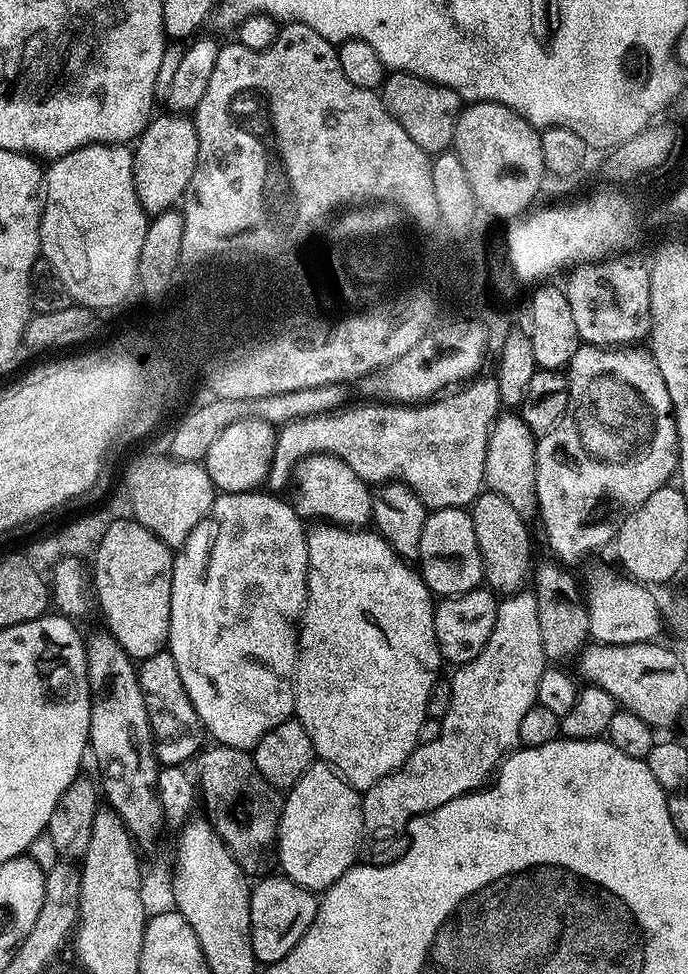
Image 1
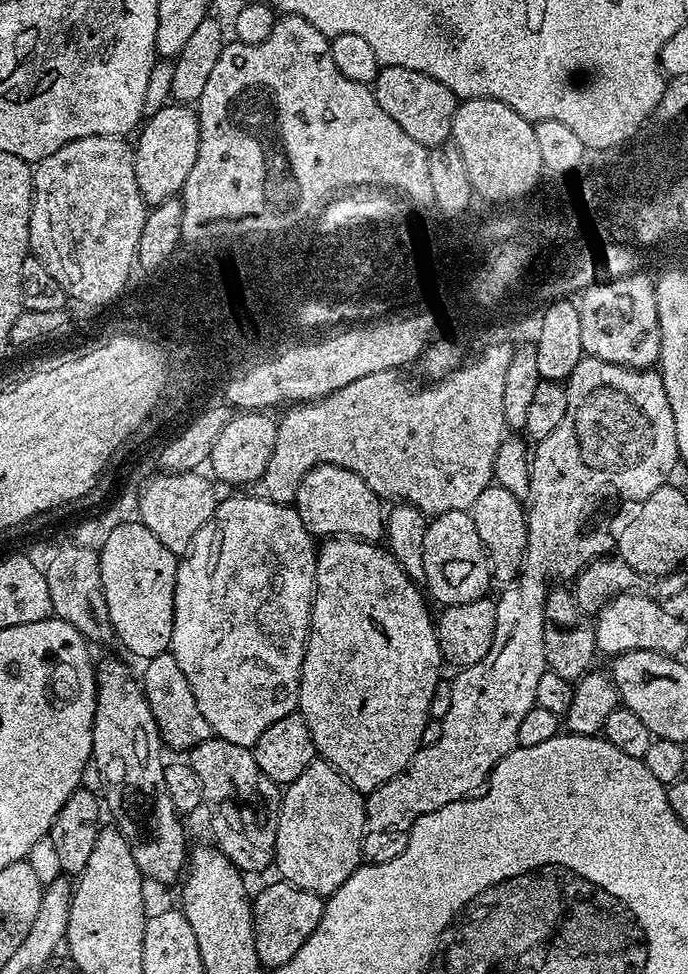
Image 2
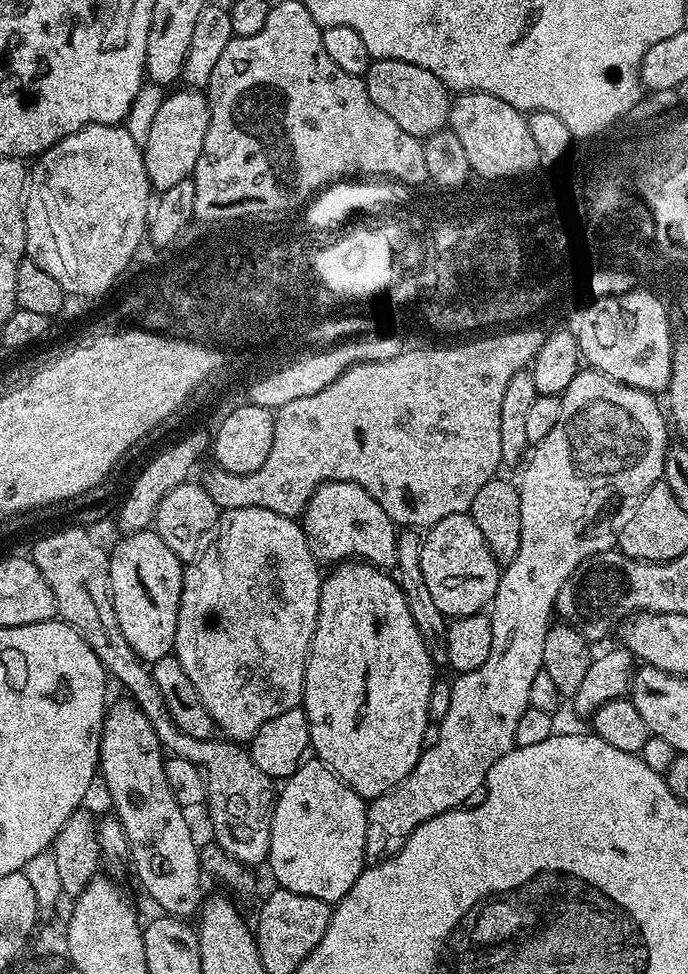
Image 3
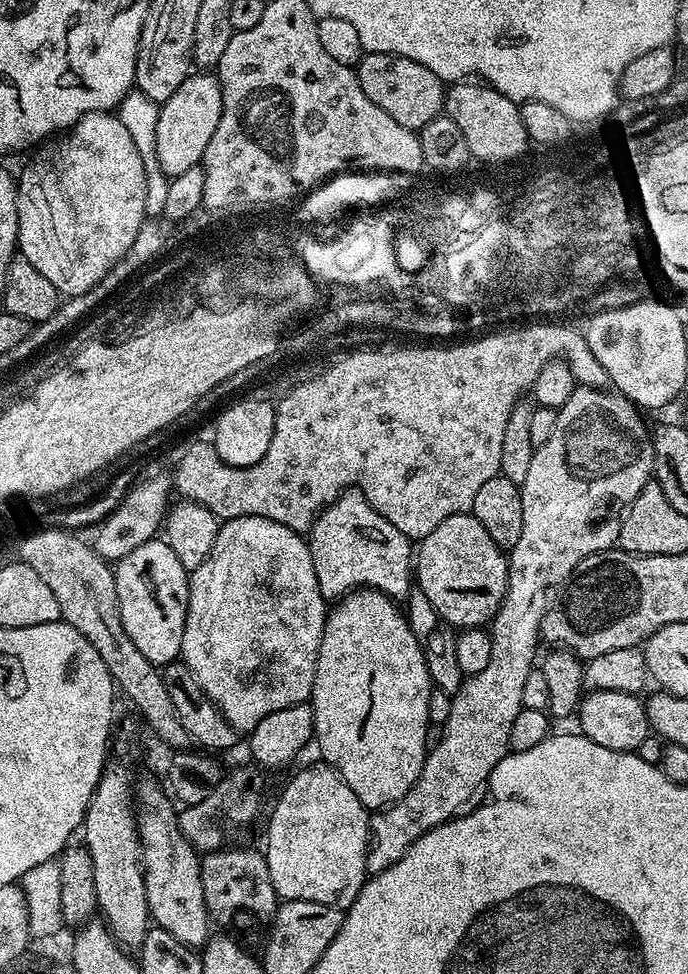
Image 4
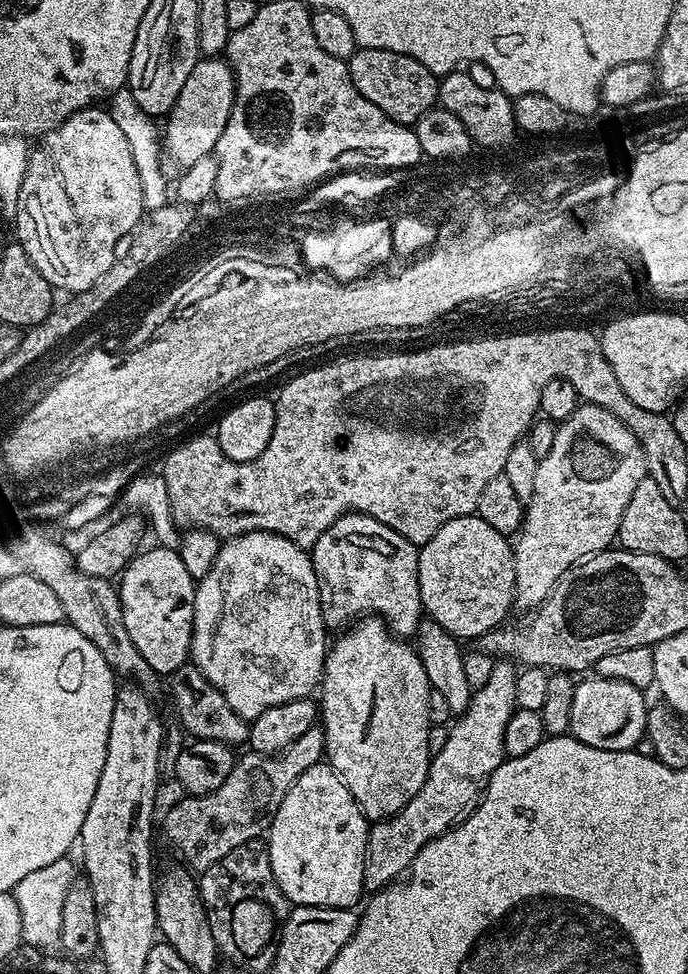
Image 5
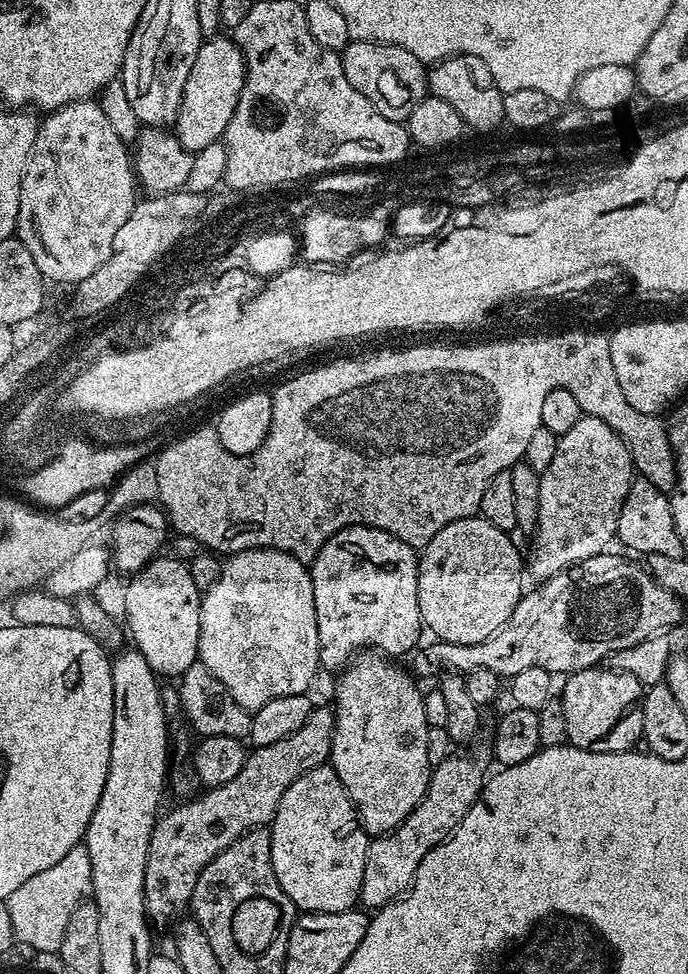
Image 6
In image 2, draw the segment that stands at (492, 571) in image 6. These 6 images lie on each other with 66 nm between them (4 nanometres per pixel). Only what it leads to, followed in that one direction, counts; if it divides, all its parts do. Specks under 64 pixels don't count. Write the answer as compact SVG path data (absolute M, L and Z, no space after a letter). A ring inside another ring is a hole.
M443 512L429 519L426 538L422 538L422 566L423 583L428 584L427 595L431 599L433 596L440 606L481 600L489 595L492 569L488 566L482 538L478 538L478 529L468 512Z

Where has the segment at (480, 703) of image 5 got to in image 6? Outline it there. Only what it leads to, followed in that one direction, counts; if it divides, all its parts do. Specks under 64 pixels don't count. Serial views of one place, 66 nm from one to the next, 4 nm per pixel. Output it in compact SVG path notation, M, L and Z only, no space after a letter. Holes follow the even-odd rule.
M453 754L435 765L422 802L414 806L412 813L393 832L369 839L359 903L365 909L379 910L405 895L415 881L418 866L422 866L422 858L452 835L462 818L466 818L469 810L481 799L485 783L483 766L468 756Z

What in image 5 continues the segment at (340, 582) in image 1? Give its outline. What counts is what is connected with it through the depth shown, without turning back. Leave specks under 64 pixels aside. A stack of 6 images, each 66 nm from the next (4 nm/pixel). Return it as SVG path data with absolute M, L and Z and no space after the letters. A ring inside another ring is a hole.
M371 614L361 617L337 636L340 637L337 640L335 637L331 641L329 650L324 655L324 674L320 677L320 687L318 689L318 720L324 730L324 754L327 763L331 764L332 769L340 775L342 782L350 790L350 794L354 794L358 806L365 816L368 817L369 821L388 820L394 814L398 814L398 810L402 810L402 806L406 806L406 802L410 802L410 798L414 798L414 794L418 794L418 790L422 790L422 782L426 782L430 759L428 730L433 725L430 718L430 694L433 690L428 685L426 670L418 658L415 647L411 643L397 638L389 631L387 625L381 620L381 617Z

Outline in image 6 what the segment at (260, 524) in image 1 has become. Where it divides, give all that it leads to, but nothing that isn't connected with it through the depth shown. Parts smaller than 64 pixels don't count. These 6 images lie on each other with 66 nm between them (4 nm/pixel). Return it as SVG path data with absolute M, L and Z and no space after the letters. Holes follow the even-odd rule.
M250 548L245 552L233 552L223 561L223 568L217 581L212 586L202 592L200 597L200 637L198 638L198 650L200 651L199 663L206 666L206 670L210 670L210 674L214 674L214 678L218 678L218 682L222 682L222 686L226 686L226 690L230 690L230 695L234 697L234 702L238 702L238 706L242 706L248 712L256 712L262 706L266 706L266 702L274 702L274 698L287 698L289 694L305 694L309 691L308 687L316 680L316 672L321 671L320 667L320 643L318 642L318 618L314 610L314 586L312 585L312 574L309 565L302 563L298 558L294 558L290 554L286 554L277 548Z

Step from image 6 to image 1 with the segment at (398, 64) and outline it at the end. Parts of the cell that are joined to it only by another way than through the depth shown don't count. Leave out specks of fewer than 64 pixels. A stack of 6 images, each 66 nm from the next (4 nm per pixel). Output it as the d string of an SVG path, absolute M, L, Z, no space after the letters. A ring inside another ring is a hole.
M389 71L379 93L398 126L402 126L402 130L406 130L406 134L410 134L424 152L439 154L452 148L454 126L462 111L462 101L457 92L409 72Z

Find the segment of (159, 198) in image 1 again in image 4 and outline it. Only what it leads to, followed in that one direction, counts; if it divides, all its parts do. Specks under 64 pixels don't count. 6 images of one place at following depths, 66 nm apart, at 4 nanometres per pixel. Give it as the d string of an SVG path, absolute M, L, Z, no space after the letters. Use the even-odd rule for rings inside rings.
M204 70L188 76L186 82L160 104L156 157L169 178L203 161L206 146L210 146L210 138L214 138L214 130L218 130L218 118L222 118L222 86L215 75Z

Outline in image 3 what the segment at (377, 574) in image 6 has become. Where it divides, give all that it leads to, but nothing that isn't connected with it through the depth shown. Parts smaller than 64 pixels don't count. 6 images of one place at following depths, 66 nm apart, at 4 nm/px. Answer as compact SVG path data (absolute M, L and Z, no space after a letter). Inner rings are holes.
M328 480L318 484L302 513L302 527L314 558L321 565L341 562L367 562L378 568L391 569L396 562L397 525L378 506L362 486L349 480Z

